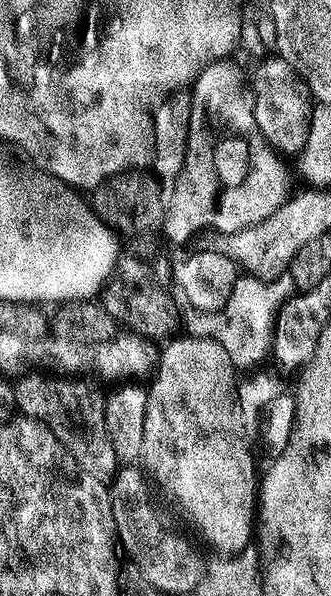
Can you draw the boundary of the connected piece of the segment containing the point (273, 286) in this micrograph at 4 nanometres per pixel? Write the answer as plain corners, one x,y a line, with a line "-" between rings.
248,275
238,278
225,308
226,314
233,316
233,327
227,328
224,335
221,335
223,350
226,351
236,370
250,370
250,365
258,366
258,361
269,357
275,339
275,317
278,316
280,307
295,292
295,284
290,275
277,277
272,281
258,281

